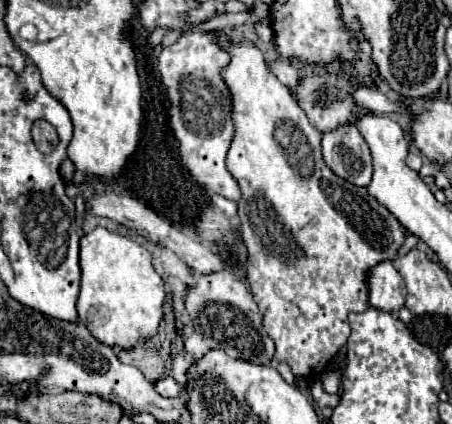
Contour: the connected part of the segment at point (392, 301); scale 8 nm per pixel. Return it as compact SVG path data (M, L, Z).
M380 261L368 271L368 301L372 307L394 313L404 307L404 279L392 261Z

